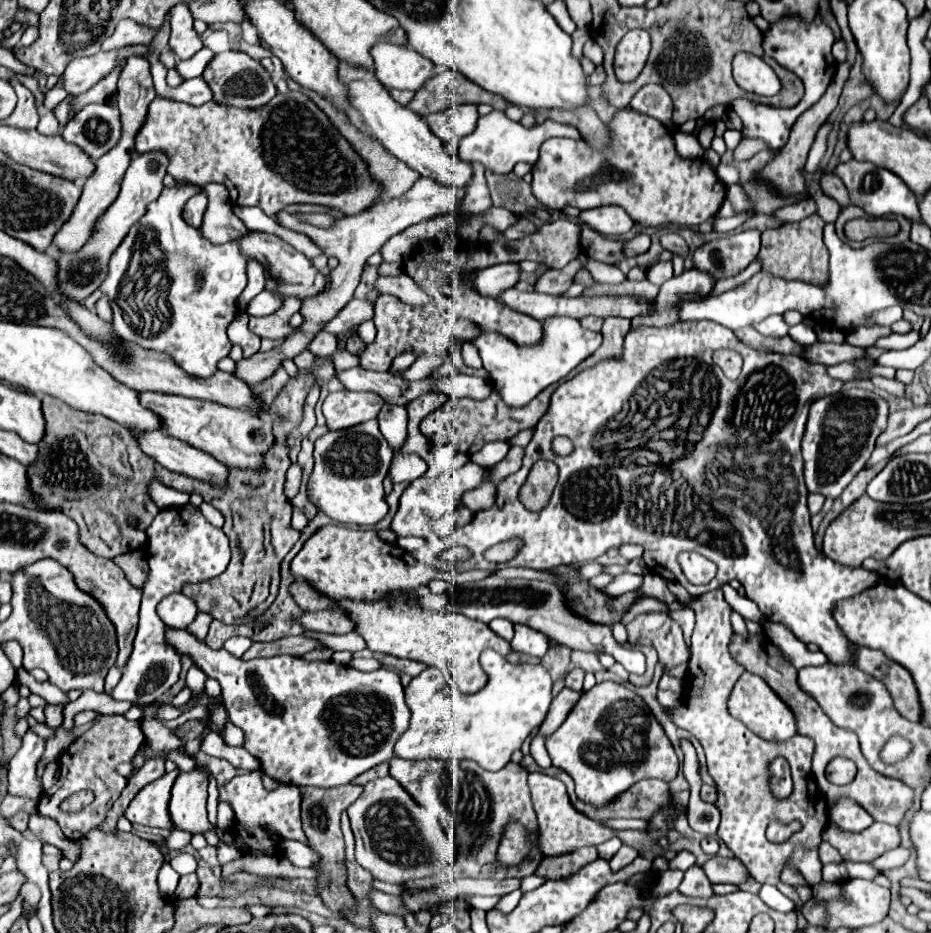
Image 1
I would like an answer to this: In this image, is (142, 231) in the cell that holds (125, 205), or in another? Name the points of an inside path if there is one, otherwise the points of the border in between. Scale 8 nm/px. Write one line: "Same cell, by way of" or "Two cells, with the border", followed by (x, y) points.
Two cells, with the border (111, 256), (118, 248), (118, 245), (124, 240), (132, 225), (135, 225), (146, 214), (148, 205), (156, 201), (163, 191)

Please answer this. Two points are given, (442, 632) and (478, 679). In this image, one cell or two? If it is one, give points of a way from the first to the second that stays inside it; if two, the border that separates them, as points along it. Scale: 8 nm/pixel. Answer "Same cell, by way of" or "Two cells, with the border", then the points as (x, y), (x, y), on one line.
Same cell, by way of (448, 631), (463, 661), (473, 672)

